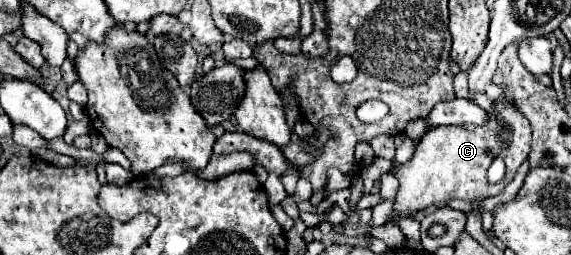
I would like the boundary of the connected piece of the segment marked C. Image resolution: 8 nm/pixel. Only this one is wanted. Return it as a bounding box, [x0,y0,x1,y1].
[391,100,531,220]

